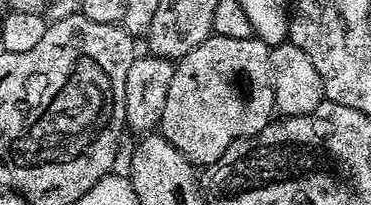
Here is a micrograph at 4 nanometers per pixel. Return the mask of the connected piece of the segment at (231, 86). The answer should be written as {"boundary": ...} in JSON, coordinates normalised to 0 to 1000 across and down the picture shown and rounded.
{"boundary":[[[569,176],[550,195],[550,215],[518,234],[518,254],[507,254],[493,283],[477,288],[469,327],[469,366],[464,371],[464,410],[453,420],[453,488],[442,488],[434,541],[434,654],[447,668],[504,780],[544,820],[569,810],[574,790],[593,780],[598,746],[642,673],[674,673],[682,654],[698,654],[714,615],[728,610],[744,556],[739,527],[739,415],[733,410],[733,351],[728,346],[728,249],[730,229],[720,224],[717,210],[706,205],[690,176],[660,185],[658,195],[625,195],[623,185]]]}

